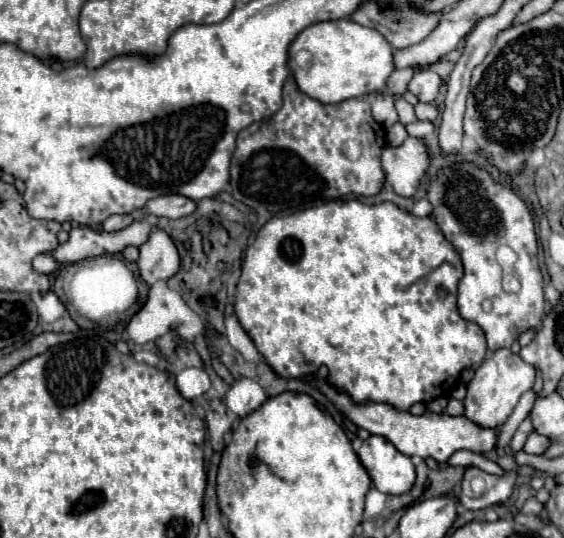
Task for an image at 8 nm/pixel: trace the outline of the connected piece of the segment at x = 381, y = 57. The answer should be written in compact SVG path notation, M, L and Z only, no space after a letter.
M350 19L322 21L306 27L290 45L290 67L300 89L324 103L380 93L396 69L394 47L376 29L362 27Z

